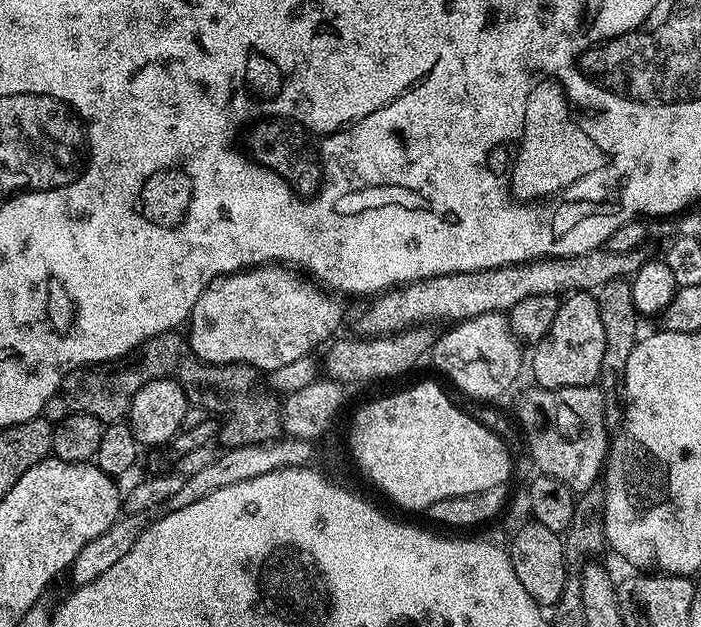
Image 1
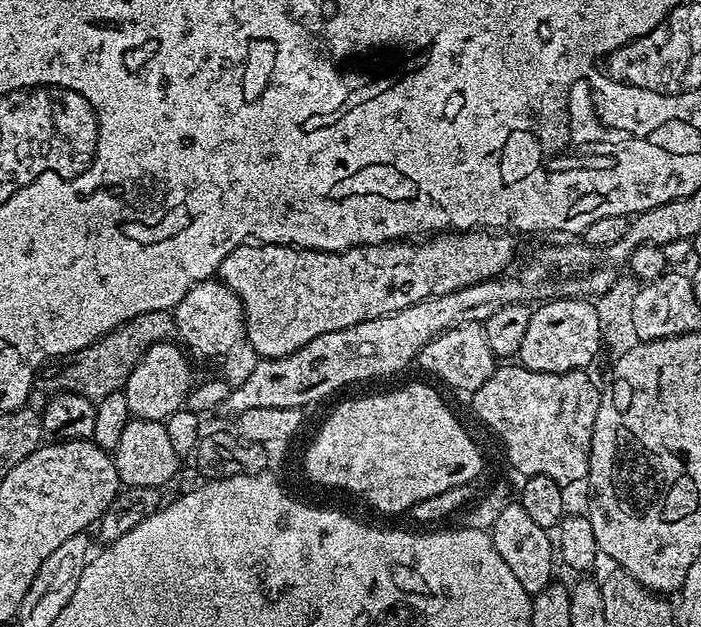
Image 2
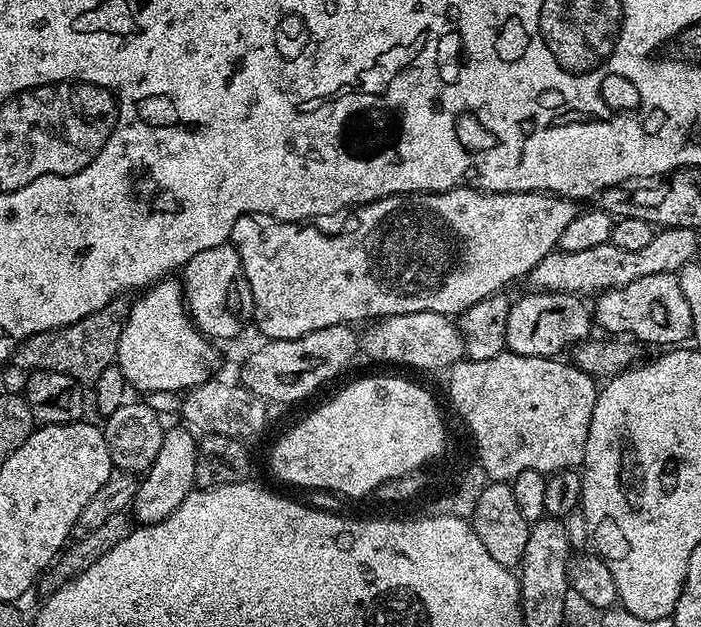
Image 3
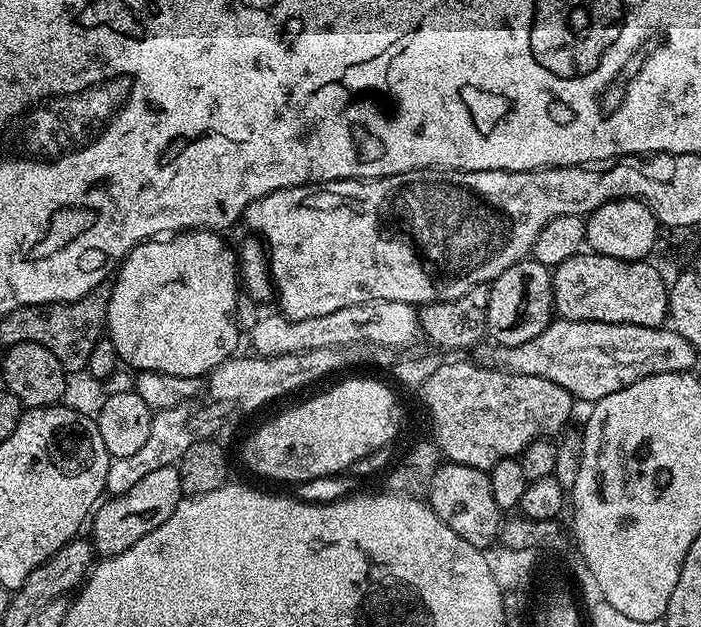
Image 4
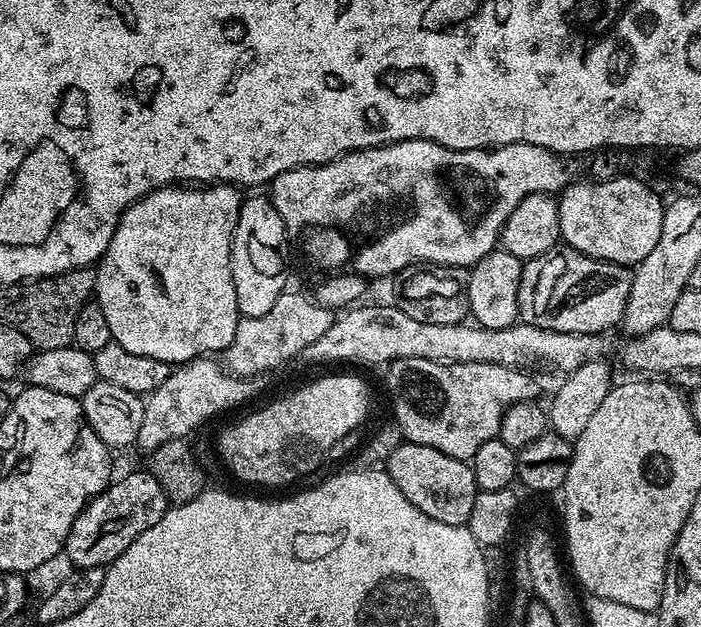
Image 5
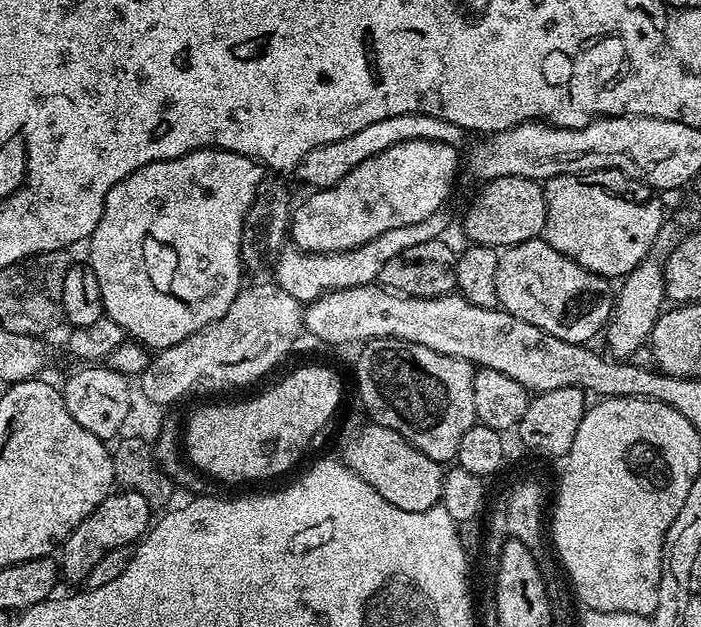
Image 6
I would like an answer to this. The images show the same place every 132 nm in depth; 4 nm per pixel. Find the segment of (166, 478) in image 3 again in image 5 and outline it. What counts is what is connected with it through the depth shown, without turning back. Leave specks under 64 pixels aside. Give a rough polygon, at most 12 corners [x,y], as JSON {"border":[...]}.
{"border":[[147,470],[113,479],[64,543],[73,569],[104,568],[169,507]]}

